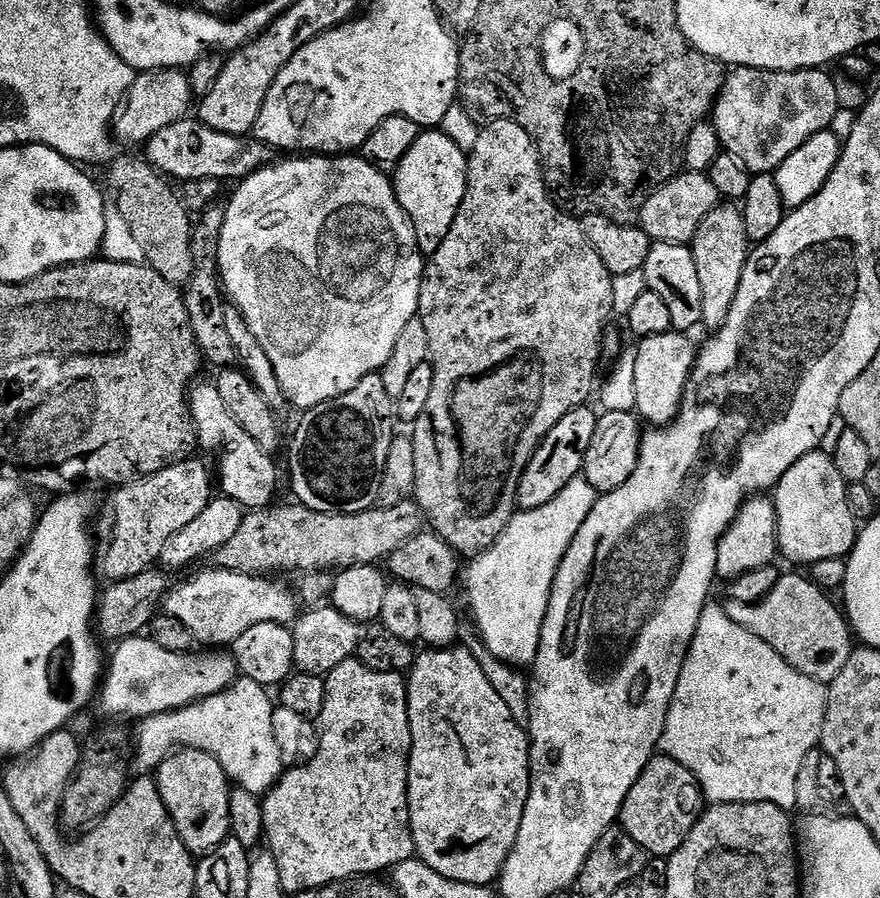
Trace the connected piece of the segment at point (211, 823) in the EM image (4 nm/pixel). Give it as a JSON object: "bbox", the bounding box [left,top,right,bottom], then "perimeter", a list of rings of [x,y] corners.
{"bbox":[154,748,234,857],"perimeter":[[[193,748],[171,752],[156,769],[154,779],[170,818],[193,857],[206,856],[220,847],[223,840],[229,839],[234,828],[230,818],[232,788],[227,774],[213,756]]]}

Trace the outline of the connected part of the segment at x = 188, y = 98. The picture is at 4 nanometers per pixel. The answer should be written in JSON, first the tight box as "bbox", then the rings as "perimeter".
{"bbox":[110,68,192,145],"perimeter":[[[164,68],[160,72],[142,72],[116,107],[110,132],[124,144],[147,145],[148,139],[158,130],[166,130],[174,122],[185,119],[189,115],[188,107],[192,104],[192,84],[185,73],[180,70]]]}

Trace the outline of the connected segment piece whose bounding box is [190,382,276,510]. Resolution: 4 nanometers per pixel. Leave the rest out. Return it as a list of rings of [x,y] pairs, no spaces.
[[[197,383],[190,392],[190,407],[192,409],[192,421],[196,427],[196,438],[201,449],[205,448],[208,452],[217,452],[220,455],[220,476],[218,472],[218,488],[220,488],[225,497],[234,502],[238,502],[241,508],[245,510],[263,510],[273,503],[272,500],[276,496],[276,464],[269,453],[262,450],[262,446],[258,446],[258,442],[254,442],[254,438],[250,438],[250,434],[246,434],[246,430],[242,430],[242,426],[238,426],[238,422],[234,422],[234,418],[226,410],[226,406],[222,406],[222,397],[219,396],[215,383],[208,384]]]

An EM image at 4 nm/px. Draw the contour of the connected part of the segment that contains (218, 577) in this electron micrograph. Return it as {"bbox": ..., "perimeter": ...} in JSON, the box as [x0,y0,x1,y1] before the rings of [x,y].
{"bbox":[162,566,297,646],"perimeter":[[[215,566],[209,568],[209,572],[200,572],[197,576],[192,576],[185,584],[180,584],[177,588],[175,585],[162,601],[163,611],[169,616],[178,618],[178,622],[182,622],[182,626],[190,630],[193,641],[200,643],[201,640],[204,643],[201,645],[204,646],[230,646],[238,637],[246,634],[250,626],[258,626],[262,622],[288,626],[297,619],[295,598],[282,585],[270,581],[273,579],[257,578],[247,572],[231,572]]]}

